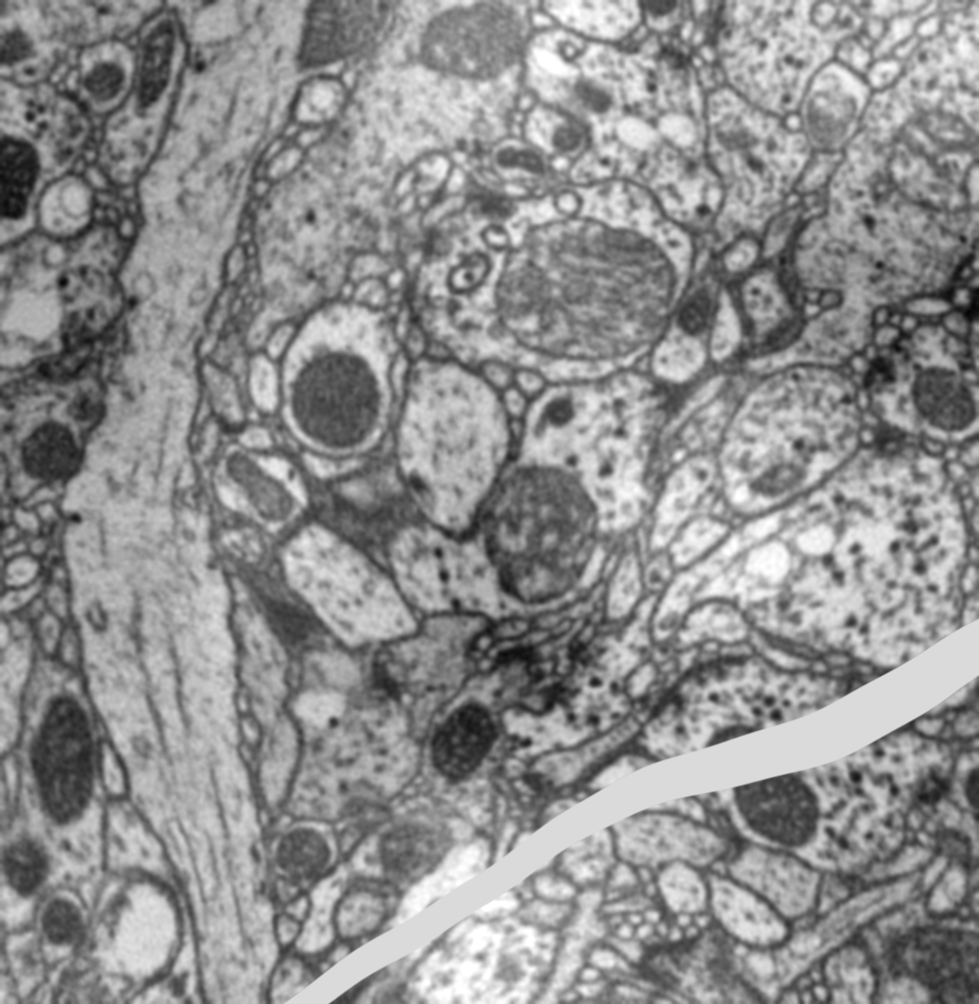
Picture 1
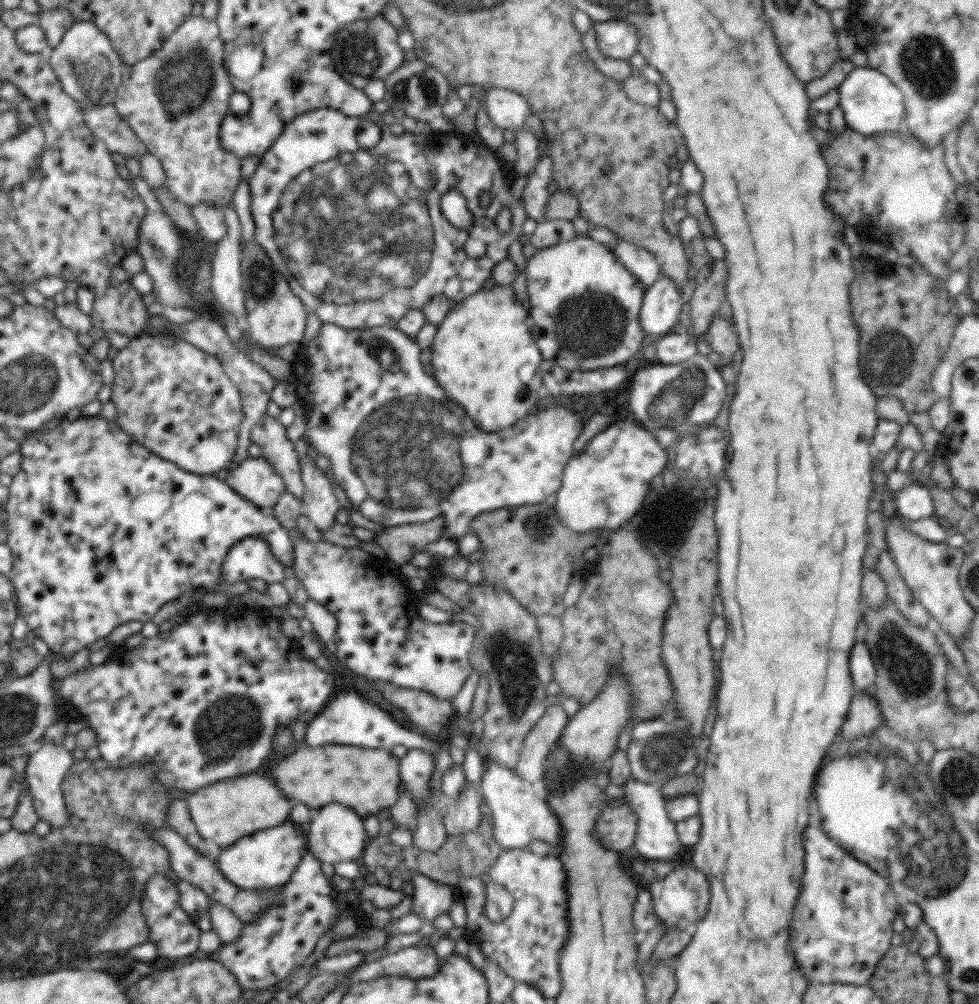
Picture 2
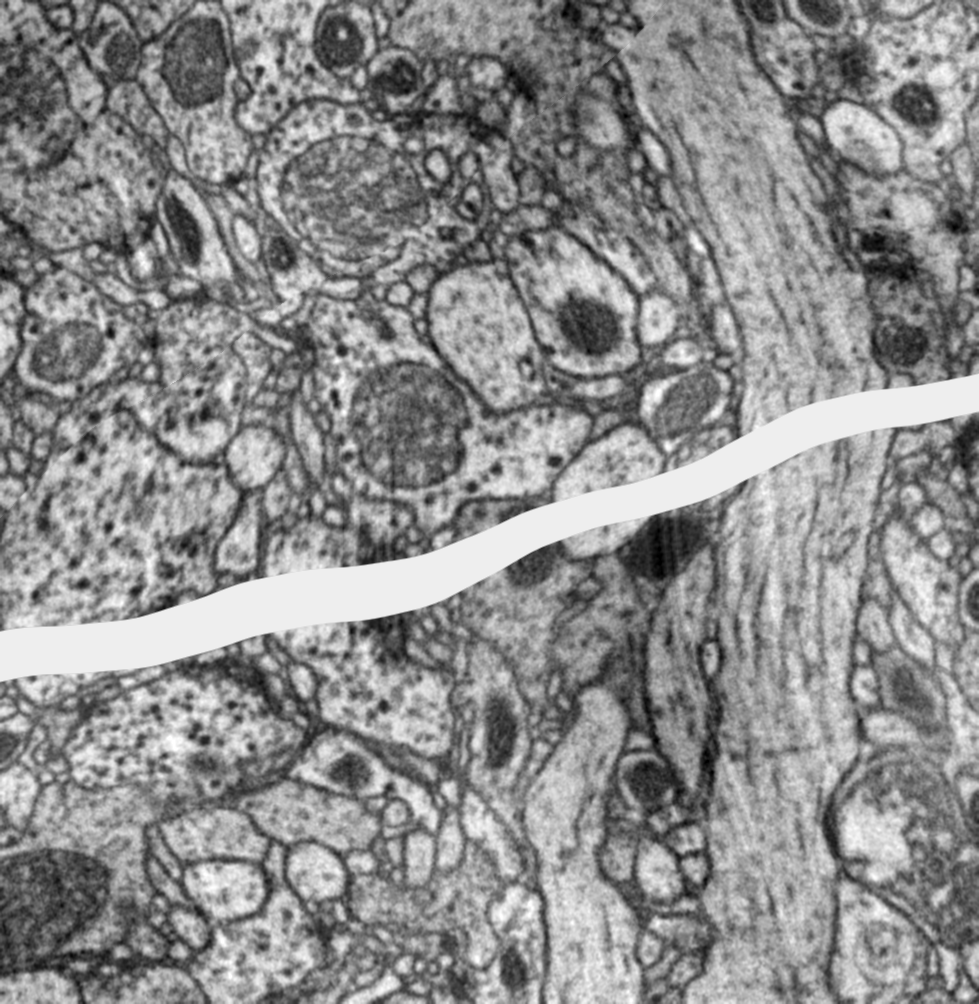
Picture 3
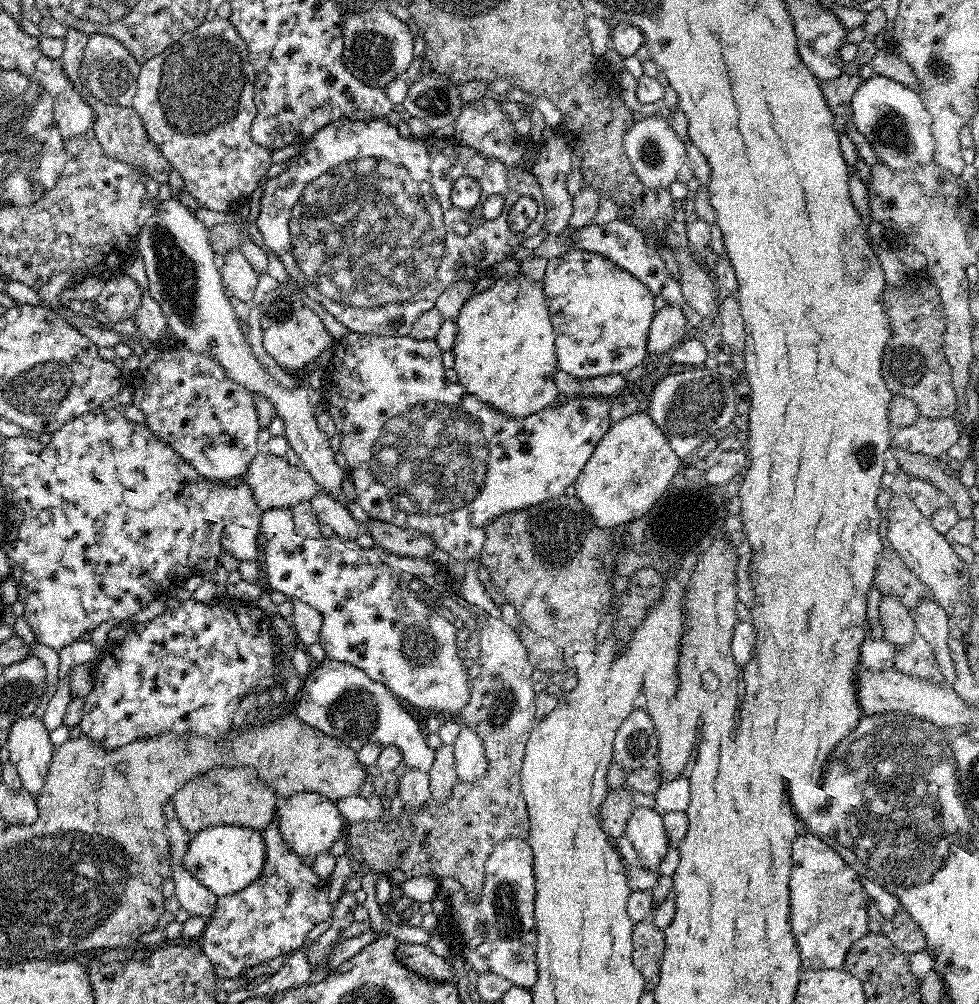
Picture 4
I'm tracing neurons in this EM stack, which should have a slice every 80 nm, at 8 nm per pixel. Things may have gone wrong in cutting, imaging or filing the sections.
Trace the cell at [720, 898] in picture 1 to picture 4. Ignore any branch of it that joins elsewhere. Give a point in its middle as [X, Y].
[224, 858]

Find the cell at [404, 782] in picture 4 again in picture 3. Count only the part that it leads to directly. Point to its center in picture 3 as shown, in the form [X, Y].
[419, 852]

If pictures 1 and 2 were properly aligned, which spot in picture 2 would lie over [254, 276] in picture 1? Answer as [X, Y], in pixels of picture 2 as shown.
[676, 198]

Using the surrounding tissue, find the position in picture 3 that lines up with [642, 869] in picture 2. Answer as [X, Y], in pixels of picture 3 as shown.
[640, 905]

